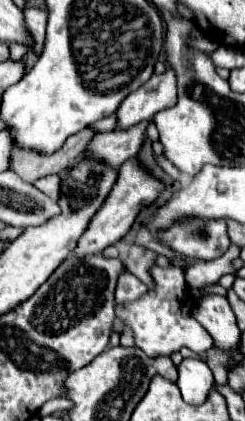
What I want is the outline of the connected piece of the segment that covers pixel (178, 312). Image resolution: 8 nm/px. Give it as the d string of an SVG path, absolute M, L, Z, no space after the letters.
M151 266L149 274L155 286L149 288L135 302L125 302L115 306L115 322L111 330L117 334L123 334L125 328L131 328L135 346L141 348L149 358L171 356L181 348L189 348L197 354L205 354L213 346L213 338L193 316L195 298L191 294L191 288L185 282L183 270L173 266L167 266L167 268Z

